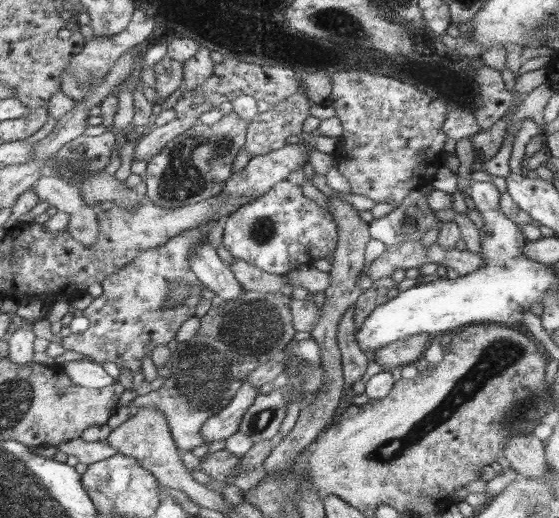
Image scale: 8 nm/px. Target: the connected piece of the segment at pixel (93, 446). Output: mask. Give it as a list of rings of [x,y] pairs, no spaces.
[[[81,438],[67,440],[56,445],[56,451],[61,451],[61,453],[66,453],[67,455],[74,455],[79,462],[85,463],[88,466],[104,459],[109,459],[117,454],[117,450],[111,447],[106,440],[89,443]]]

